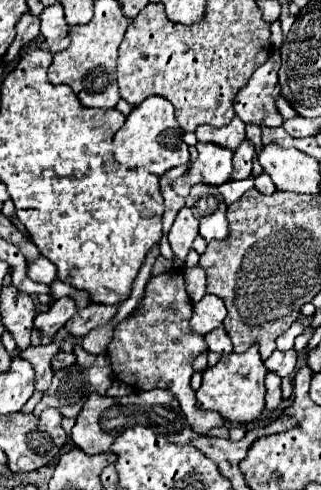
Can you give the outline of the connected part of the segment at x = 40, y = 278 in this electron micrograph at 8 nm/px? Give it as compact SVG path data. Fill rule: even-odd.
M39 257L37 261L29 263L27 265L27 273L33 281L37 283L45 283L45 285L51 285L55 279L57 279L57 267L45 259L45 257Z

